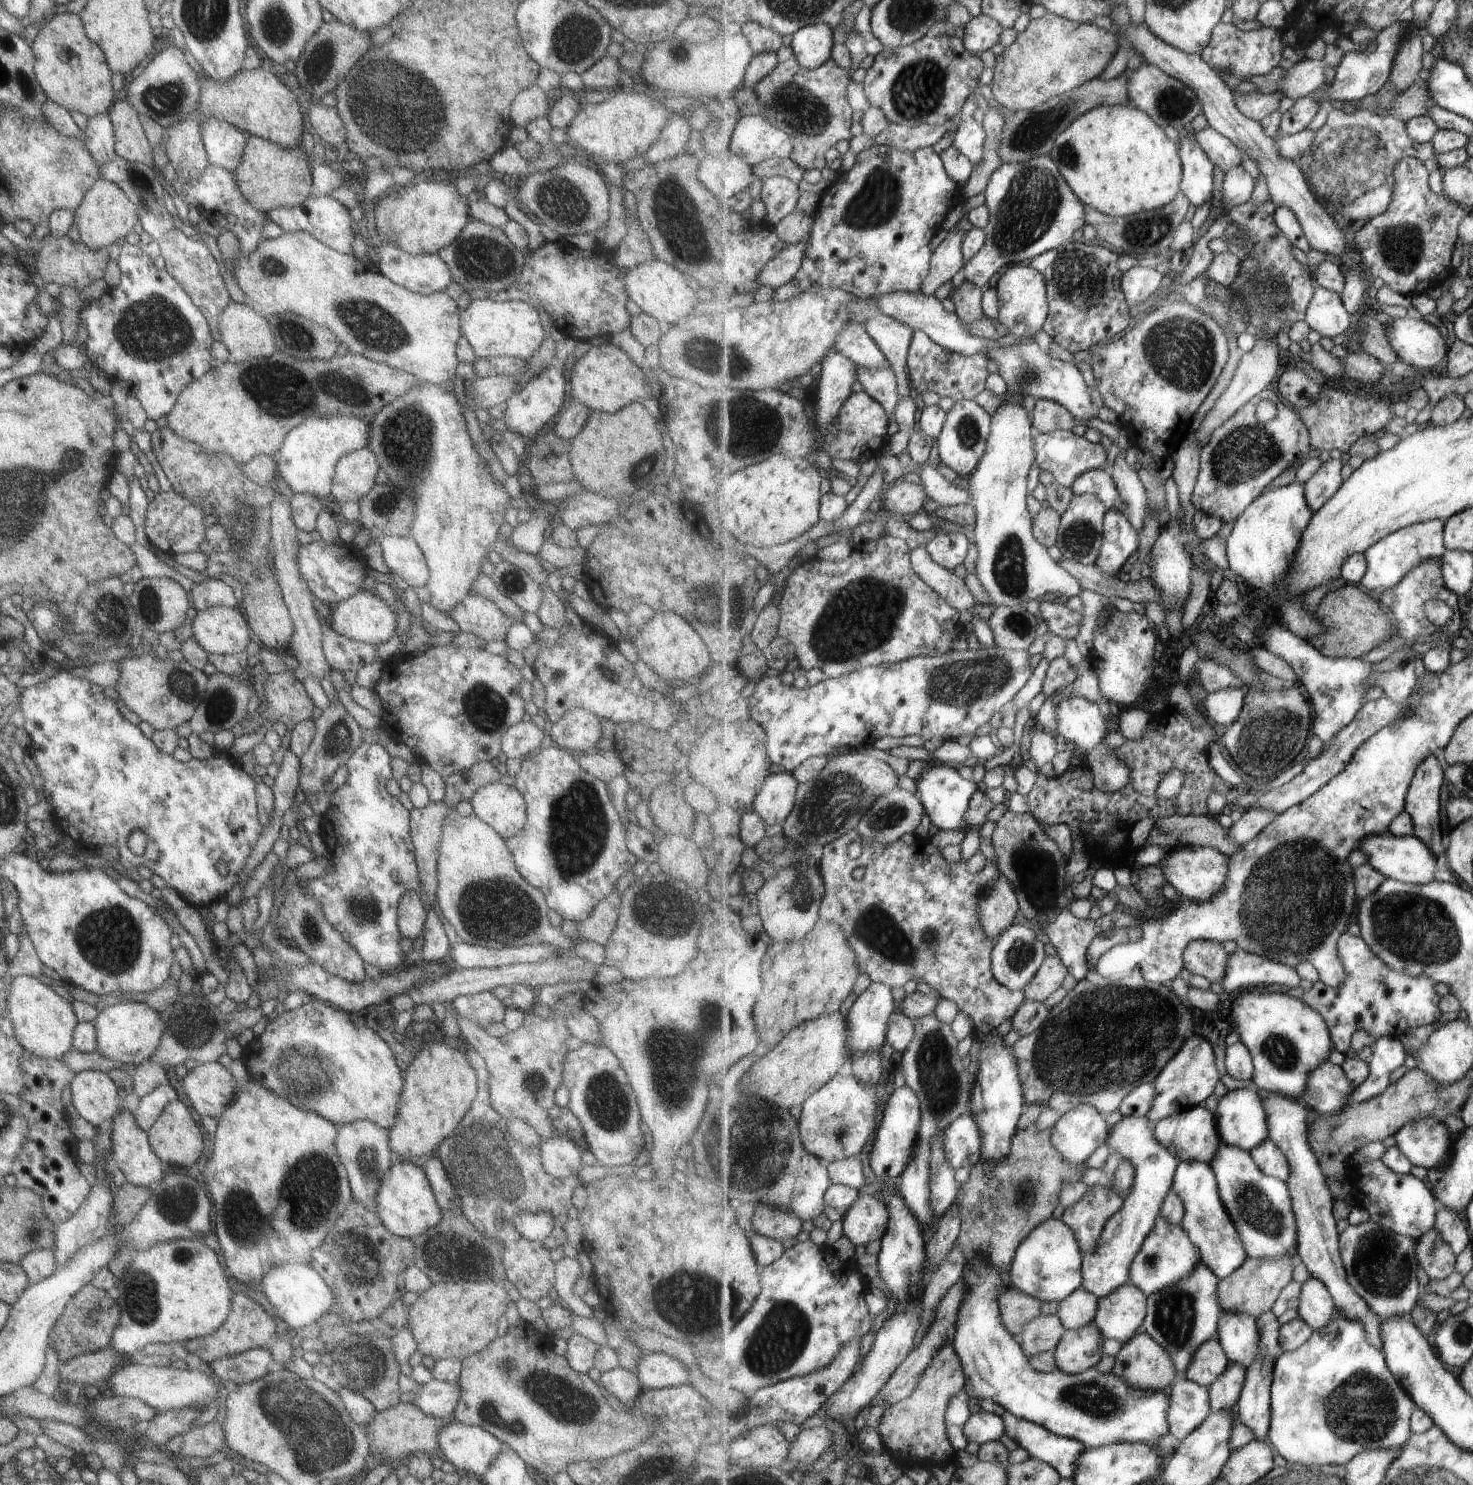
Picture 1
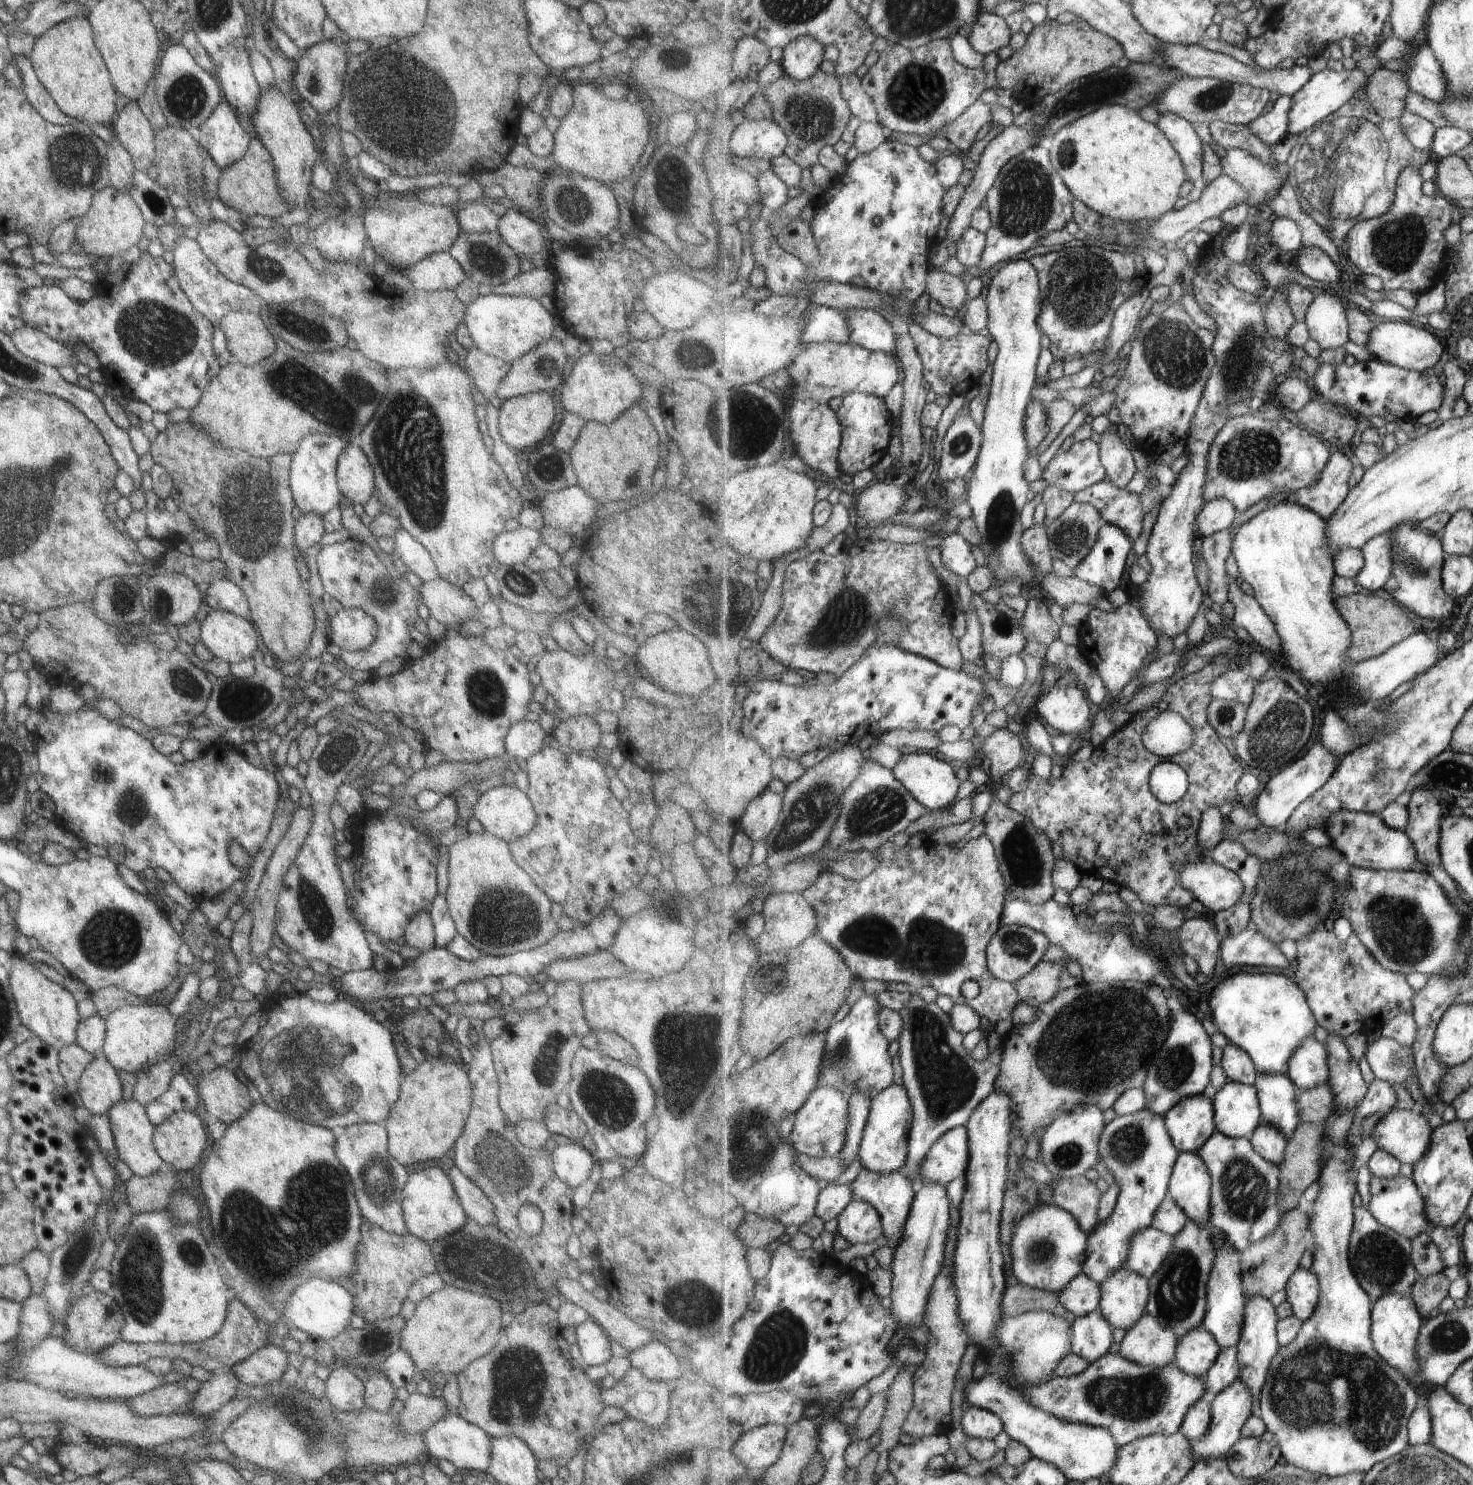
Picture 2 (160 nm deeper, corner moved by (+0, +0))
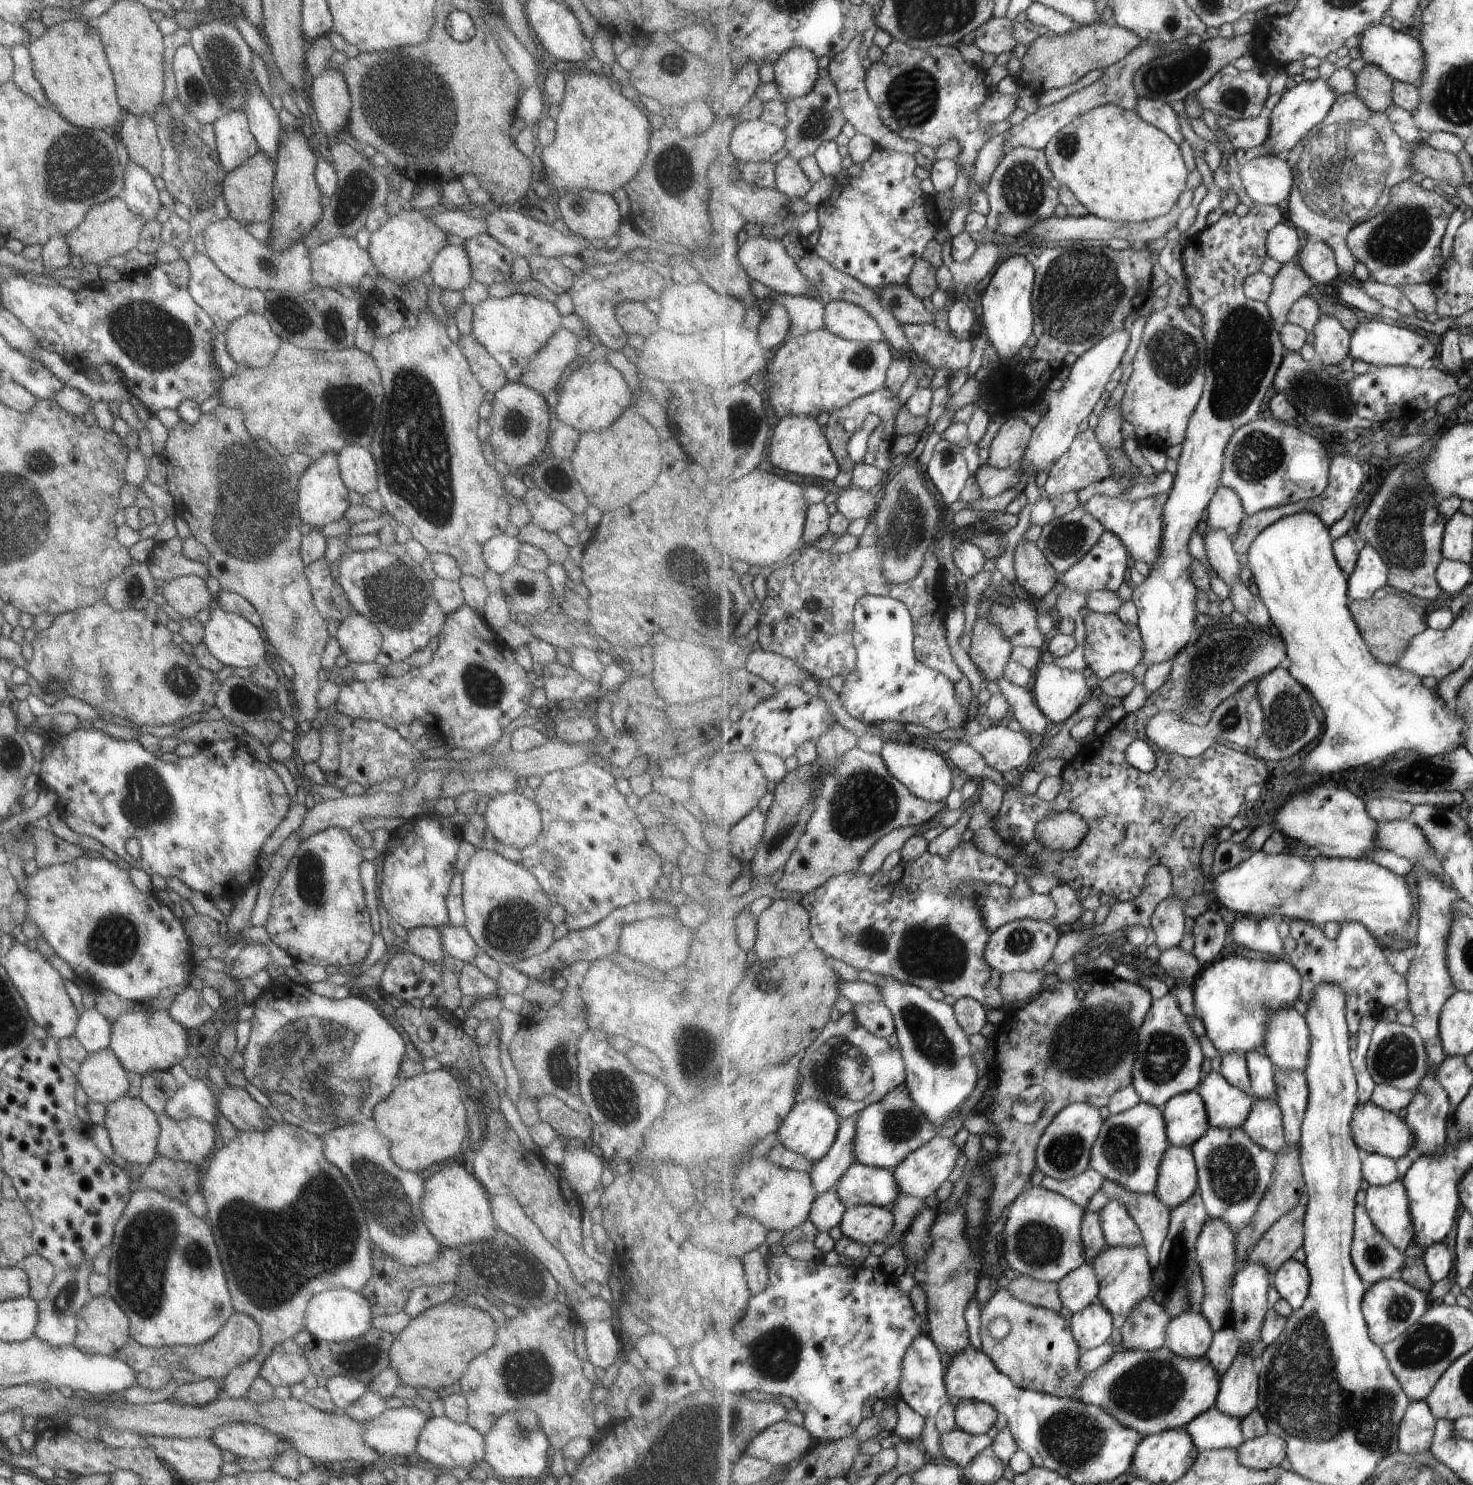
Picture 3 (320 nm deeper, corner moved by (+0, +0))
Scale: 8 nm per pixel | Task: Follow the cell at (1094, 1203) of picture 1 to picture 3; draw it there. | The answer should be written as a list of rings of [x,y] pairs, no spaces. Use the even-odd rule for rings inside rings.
[[[1090,1167],[1080,1176],[1070,1180],[1045,1177],[1040,1185],[1051,1190],[1051,1192],[1057,1192],[1069,1198],[1077,1206],[1081,1206],[1084,1211],[1087,1211],[1087,1206],[1091,1206],[1093,1196],[1101,1191],[1103,1182],[1105,1182],[1105,1178],[1097,1170]]]

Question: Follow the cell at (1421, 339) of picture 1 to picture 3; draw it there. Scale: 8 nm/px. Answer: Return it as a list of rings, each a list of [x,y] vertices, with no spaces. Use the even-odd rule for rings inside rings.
[[[1369,321],[1361,324],[1352,333],[1350,356],[1354,360],[1364,361],[1375,366],[1409,366],[1414,368],[1427,367],[1431,358],[1439,355],[1439,347],[1431,340],[1420,336],[1415,330],[1407,330],[1401,326],[1391,326],[1383,322]]]

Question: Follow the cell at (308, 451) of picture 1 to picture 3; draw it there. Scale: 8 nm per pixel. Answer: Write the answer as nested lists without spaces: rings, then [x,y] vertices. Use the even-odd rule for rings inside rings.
[[[326,453],[313,458],[311,464],[295,477],[297,492],[296,510],[303,528],[317,526],[322,529],[327,524],[339,520],[349,504],[349,493],[341,483],[336,464],[336,456]]]

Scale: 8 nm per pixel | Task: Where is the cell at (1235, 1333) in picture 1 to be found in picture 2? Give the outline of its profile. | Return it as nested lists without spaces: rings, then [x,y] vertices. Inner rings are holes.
[[[1217,1231],[1212,1238],[1215,1251],[1214,1265],[1207,1281],[1207,1310],[1203,1326],[1213,1333],[1222,1349],[1237,1347],[1242,1335],[1248,1298],[1242,1276],[1242,1258],[1238,1248],[1230,1243],[1224,1231]]]

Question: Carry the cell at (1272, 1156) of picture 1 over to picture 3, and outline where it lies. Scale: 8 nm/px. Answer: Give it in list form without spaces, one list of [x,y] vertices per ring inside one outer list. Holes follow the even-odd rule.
[[[1271,1098],[1255,1099],[1253,1112],[1243,1128],[1253,1142],[1275,1154],[1286,1146],[1283,1114],[1278,1102]]]

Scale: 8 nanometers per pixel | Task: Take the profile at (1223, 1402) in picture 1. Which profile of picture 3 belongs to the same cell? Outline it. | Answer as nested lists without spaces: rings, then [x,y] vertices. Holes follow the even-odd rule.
[[[1231,1325],[1215,1332],[1215,1338],[1213,1338],[1213,1344],[1209,1348],[1207,1360],[1213,1364],[1213,1368],[1222,1378],[1225,1376],[1225,1372],[1229,1372],[1229,1368],[1233,1368],[1235,1358],[1241,1353],[1241,1336]]]

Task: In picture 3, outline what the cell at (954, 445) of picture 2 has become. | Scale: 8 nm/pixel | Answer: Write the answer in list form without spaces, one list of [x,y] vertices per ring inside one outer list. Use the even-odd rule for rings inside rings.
[[[940,440],[933,453],[924,472],[942,496],[942,504],[948,507],[961,498],[961,492],[972,476],[969,462],[965,456],[965,448],[947,440]]]

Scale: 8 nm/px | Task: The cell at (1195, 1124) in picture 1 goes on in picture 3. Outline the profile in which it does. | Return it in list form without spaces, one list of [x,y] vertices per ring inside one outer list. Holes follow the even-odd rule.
[[[1199,1092],[1174,1096],[1163,1112],[1171,1145],[1192,1148],[1211,1128],[1207,1104]]]

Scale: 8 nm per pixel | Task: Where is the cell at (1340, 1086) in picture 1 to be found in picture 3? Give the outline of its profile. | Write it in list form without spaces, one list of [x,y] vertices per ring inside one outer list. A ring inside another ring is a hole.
[[[1295,1008],[1273,1012],[1269,1036],[1265,1036],[1265,1054],[1279,1070],[1307,1072],[1311,1040],[1309,1024]]]

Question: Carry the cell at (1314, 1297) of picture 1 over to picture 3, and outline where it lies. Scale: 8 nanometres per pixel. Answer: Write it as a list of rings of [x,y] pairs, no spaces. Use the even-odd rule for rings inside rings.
[[[1295,1258],[1285,1262],[1281,1270],[1273,1275],[1273,1285],[1278,1288],[1279,1294],[1287,1300],[1294,1310],[1304,1306],[1305,1300],[1309,1298],[1309,1290],[1312,1284],[1307,1266],[1297,1262]]]

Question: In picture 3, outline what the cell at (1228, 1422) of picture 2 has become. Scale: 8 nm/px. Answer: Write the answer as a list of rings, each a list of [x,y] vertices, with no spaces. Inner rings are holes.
[[[1242,1350],[1222,1377],[1216,1407],[1227,1416],[1243,1420],[1258,1409],[1260,1379],[1255,1362],[1255,1356]]]

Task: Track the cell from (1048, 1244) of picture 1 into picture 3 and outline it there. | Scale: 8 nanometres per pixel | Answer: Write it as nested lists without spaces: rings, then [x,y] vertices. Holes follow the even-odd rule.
[[[1035,1186],[1027,1188],[1011,1205],[1001,1233],[1005,1258],[1017,1275],[1035,1280],[1057,1282],[1086,1264],[1082,1236],[1086,1211],[1057,1192]]]

